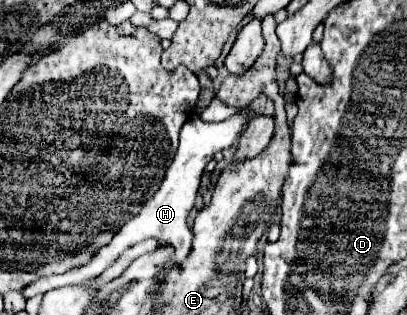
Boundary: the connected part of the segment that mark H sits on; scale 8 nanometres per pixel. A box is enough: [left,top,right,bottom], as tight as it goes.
[23,109,255,299]

